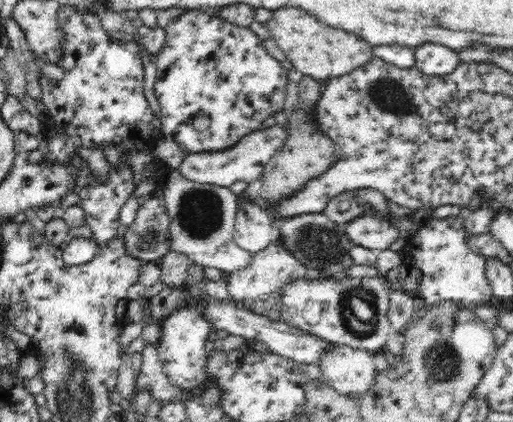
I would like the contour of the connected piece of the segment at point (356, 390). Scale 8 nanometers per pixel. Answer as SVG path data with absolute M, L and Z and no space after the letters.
M333 346L318 366L323 383L333 388L342 399L360 399L376 383L373 353L348 346Z

